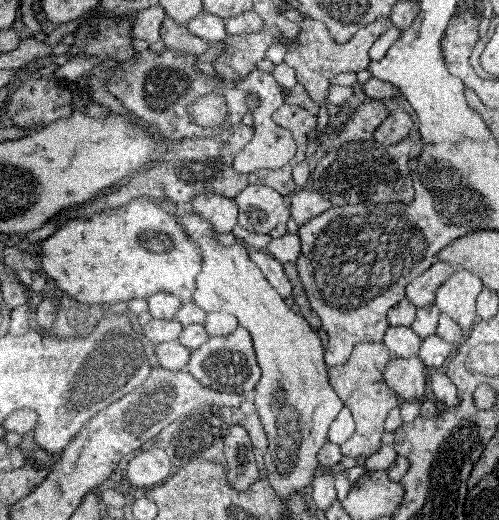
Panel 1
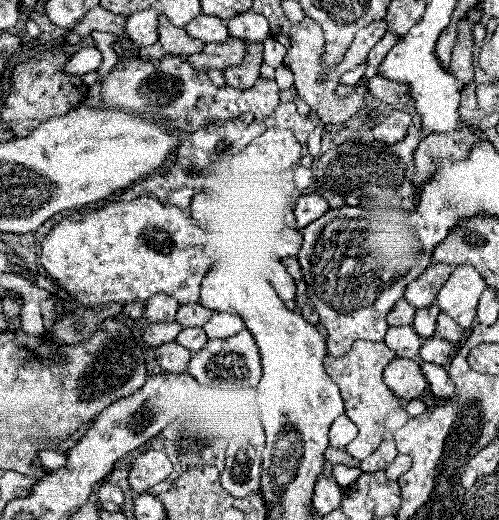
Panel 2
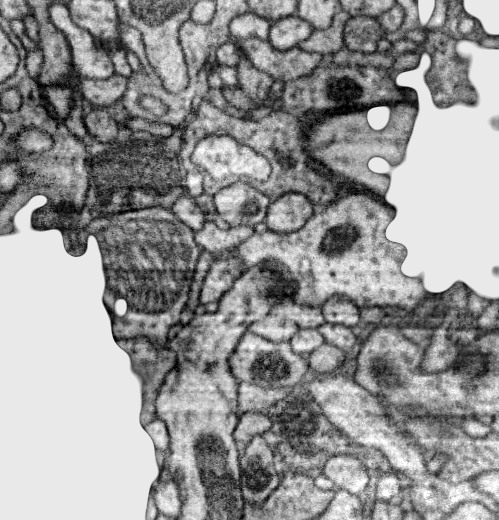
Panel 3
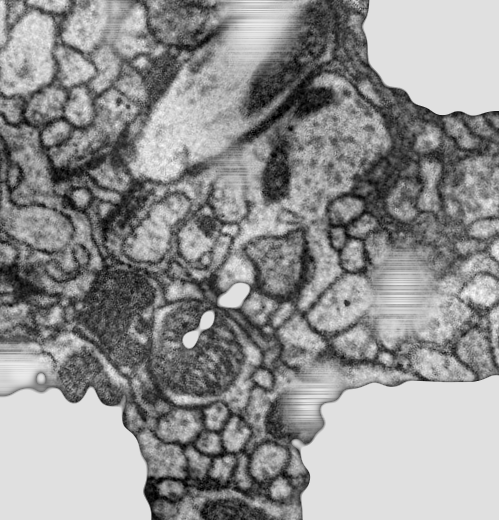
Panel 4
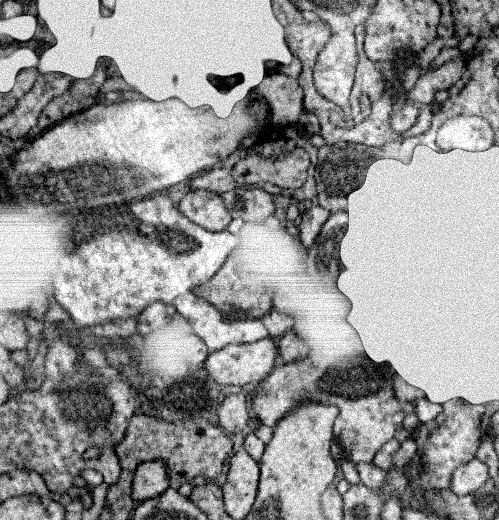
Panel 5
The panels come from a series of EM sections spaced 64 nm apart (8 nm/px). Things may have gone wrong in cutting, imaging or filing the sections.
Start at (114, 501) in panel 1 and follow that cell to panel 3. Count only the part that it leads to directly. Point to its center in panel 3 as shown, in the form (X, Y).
(388, 486)

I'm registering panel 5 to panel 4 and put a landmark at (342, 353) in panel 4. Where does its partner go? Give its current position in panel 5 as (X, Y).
(279, 389)

